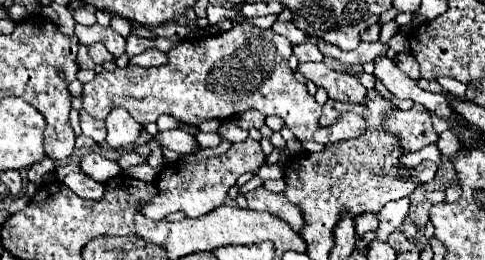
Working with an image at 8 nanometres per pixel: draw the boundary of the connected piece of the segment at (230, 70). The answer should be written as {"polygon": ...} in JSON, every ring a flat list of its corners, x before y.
{"polygon":[[234,25,216,37,184,39,170,51,168,61,154,69,114,69,98,73,82,89,82,107,94,119,106,119,114,107,124,107,138,123,146,125,160,115,172,115,176,121,200,125,204,121,222,121,238,113,256,109,264,115,278,115,300,141,330,143,330,133,320,127,322,105,308,93,306,83,296,81,288,65,292,45,272,29,254,25]]}

